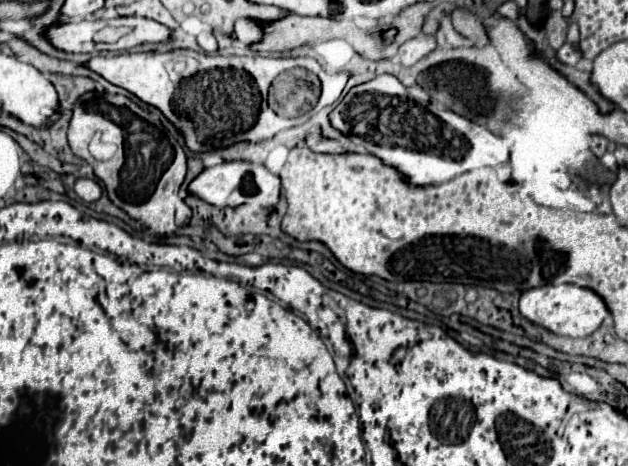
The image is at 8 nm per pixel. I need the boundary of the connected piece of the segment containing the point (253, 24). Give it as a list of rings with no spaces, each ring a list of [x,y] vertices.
[[[238,19],[234,23],[234,35],[238,41],[246,43],[246,45],[254,45],[258,41],[262,41],[264,37],[264,27],[258,23],[258,21],[252,21],[252,19]]]

